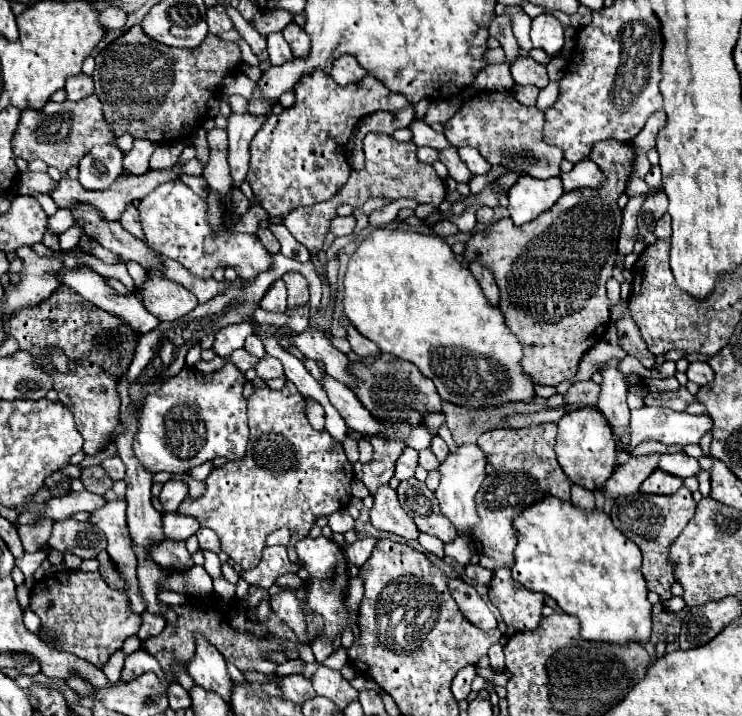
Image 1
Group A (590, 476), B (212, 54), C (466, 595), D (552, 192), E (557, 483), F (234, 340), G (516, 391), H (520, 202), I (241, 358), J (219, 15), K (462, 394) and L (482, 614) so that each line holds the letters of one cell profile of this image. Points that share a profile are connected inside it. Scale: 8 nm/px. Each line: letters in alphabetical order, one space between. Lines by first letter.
A
B
C L
D H
E
F
G K
I
J

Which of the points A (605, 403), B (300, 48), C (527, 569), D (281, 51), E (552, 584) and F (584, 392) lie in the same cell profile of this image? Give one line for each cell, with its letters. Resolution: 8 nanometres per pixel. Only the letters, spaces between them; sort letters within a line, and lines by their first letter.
A
B
C E
D
F

